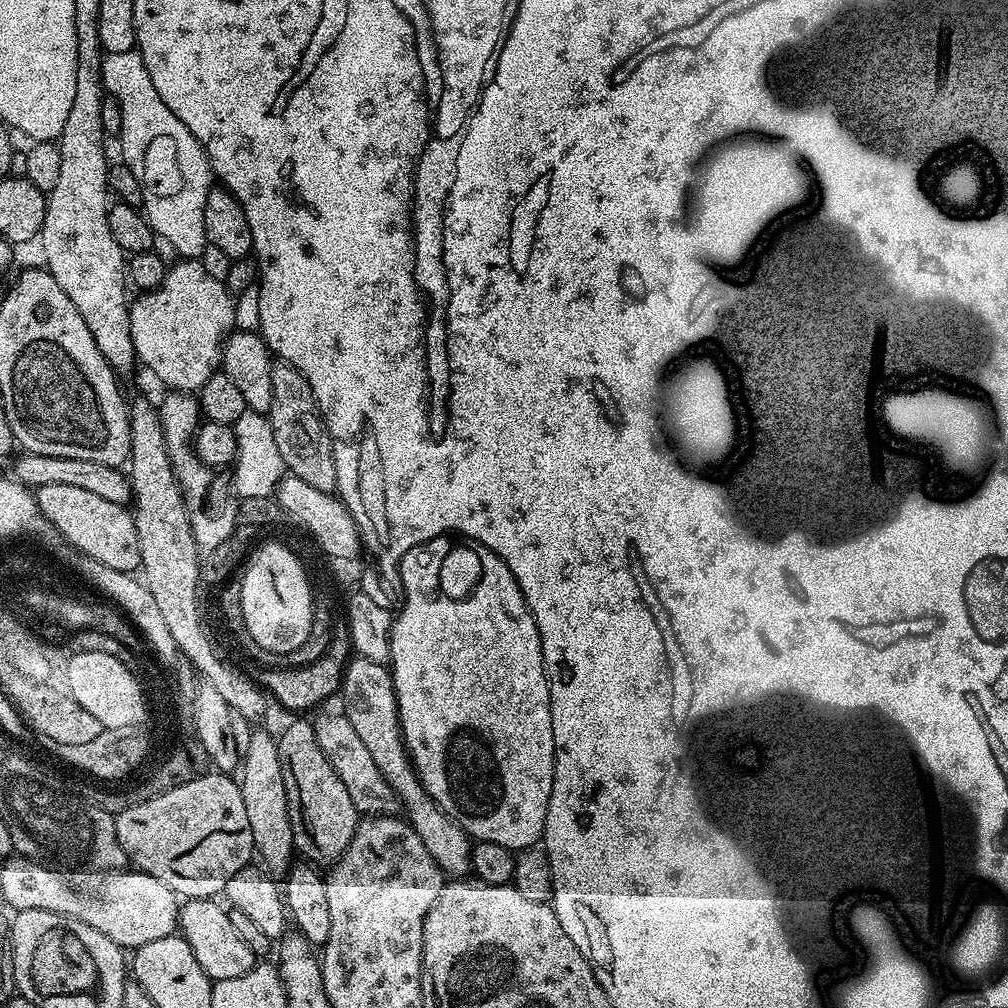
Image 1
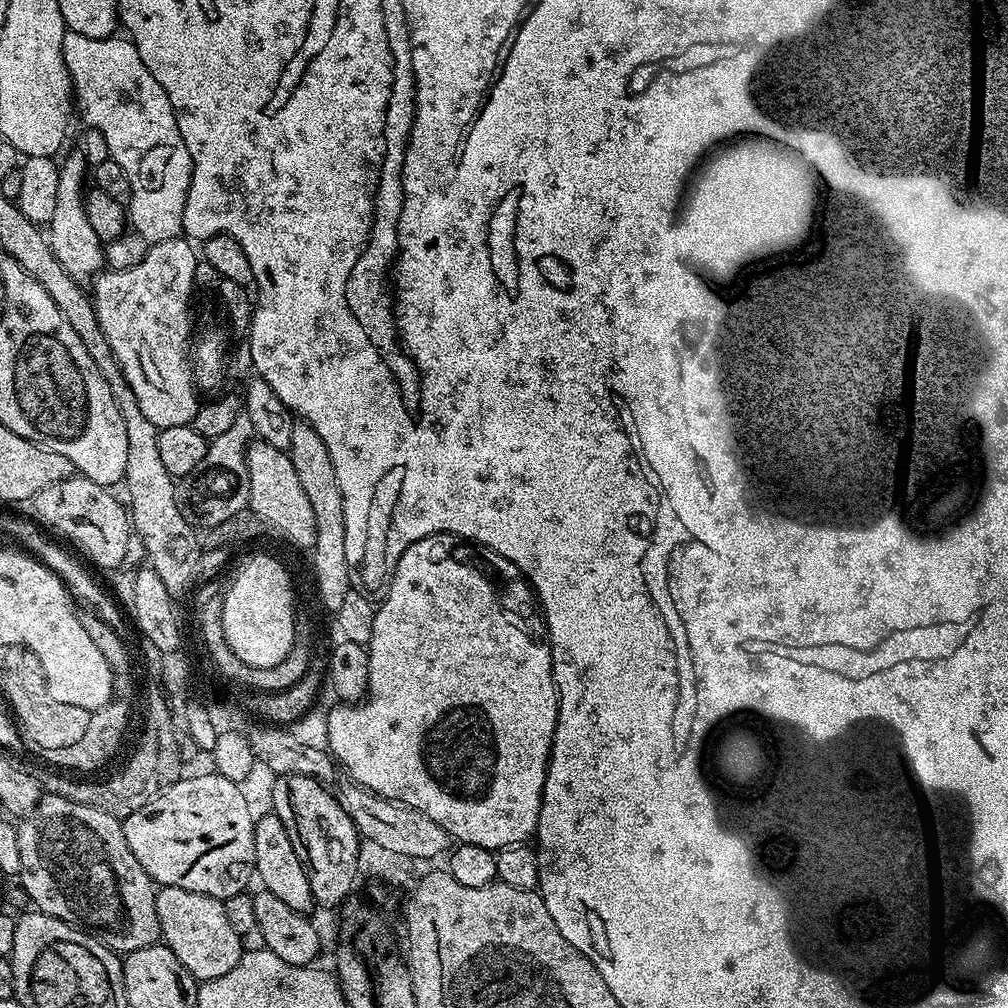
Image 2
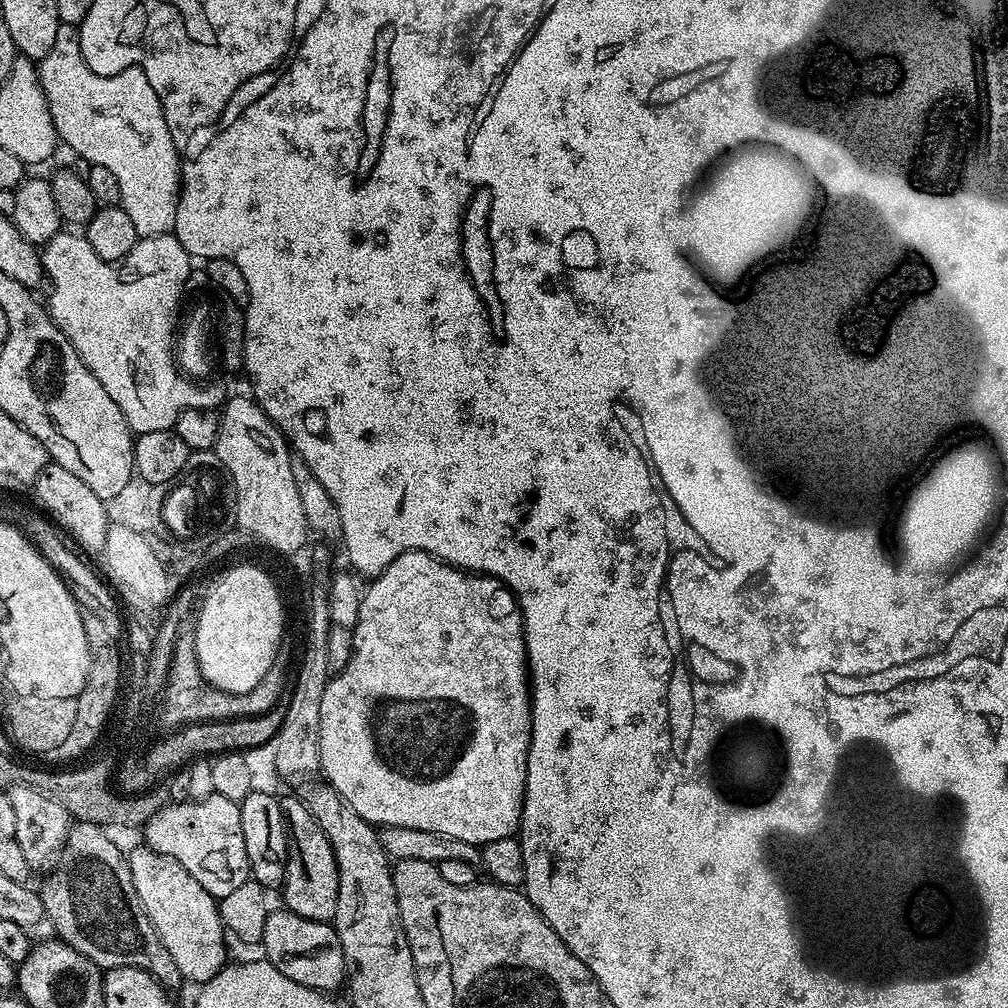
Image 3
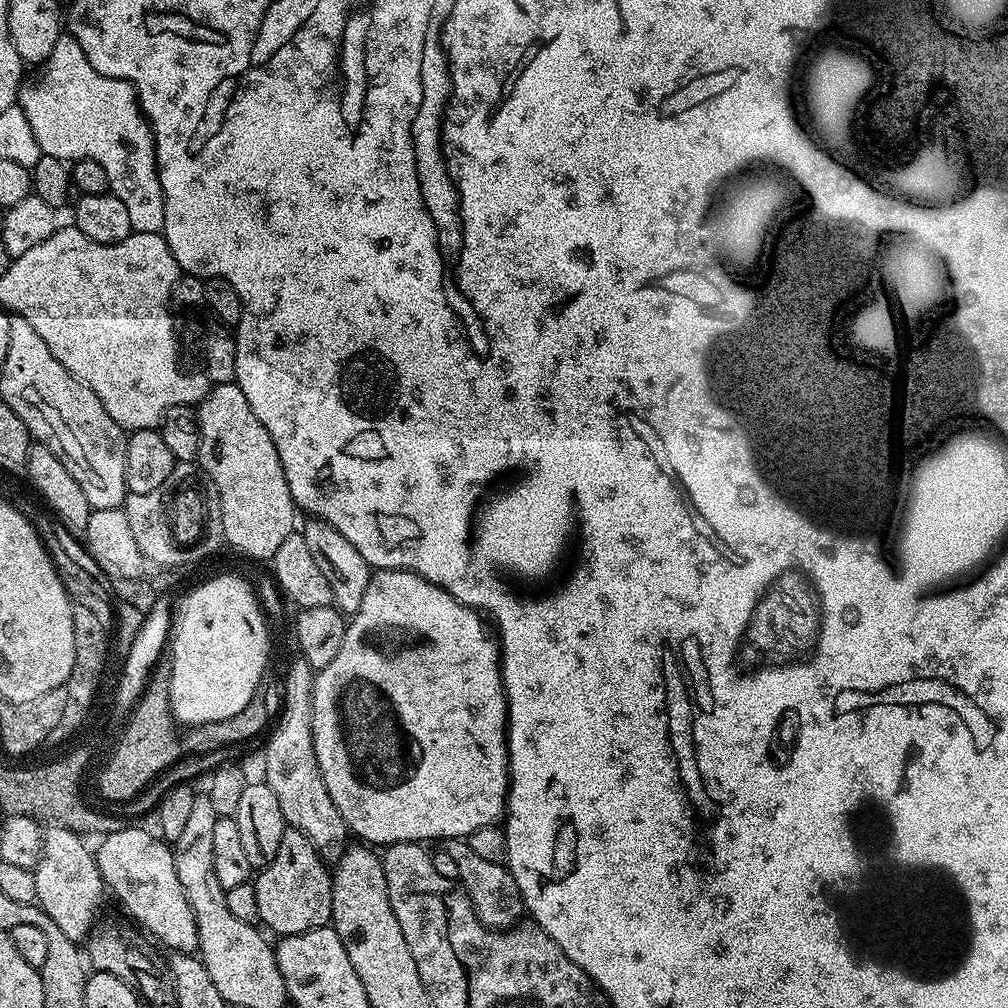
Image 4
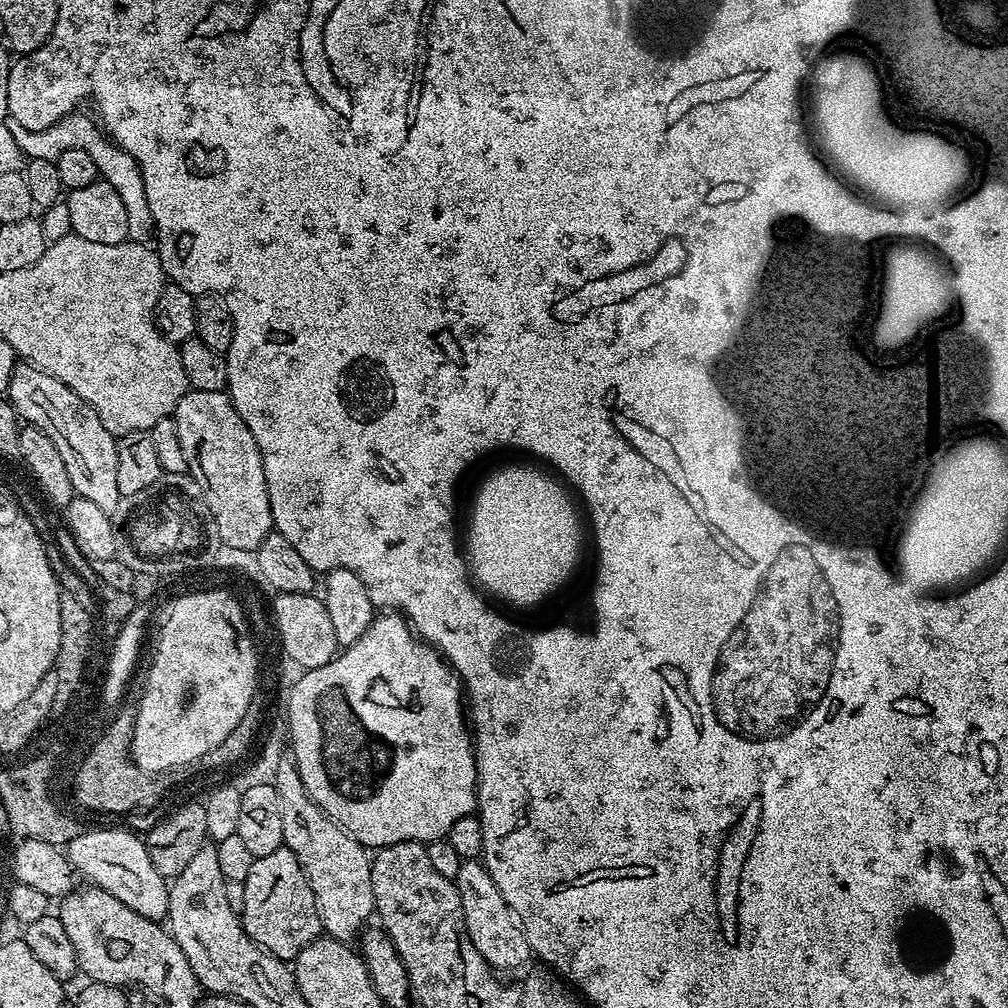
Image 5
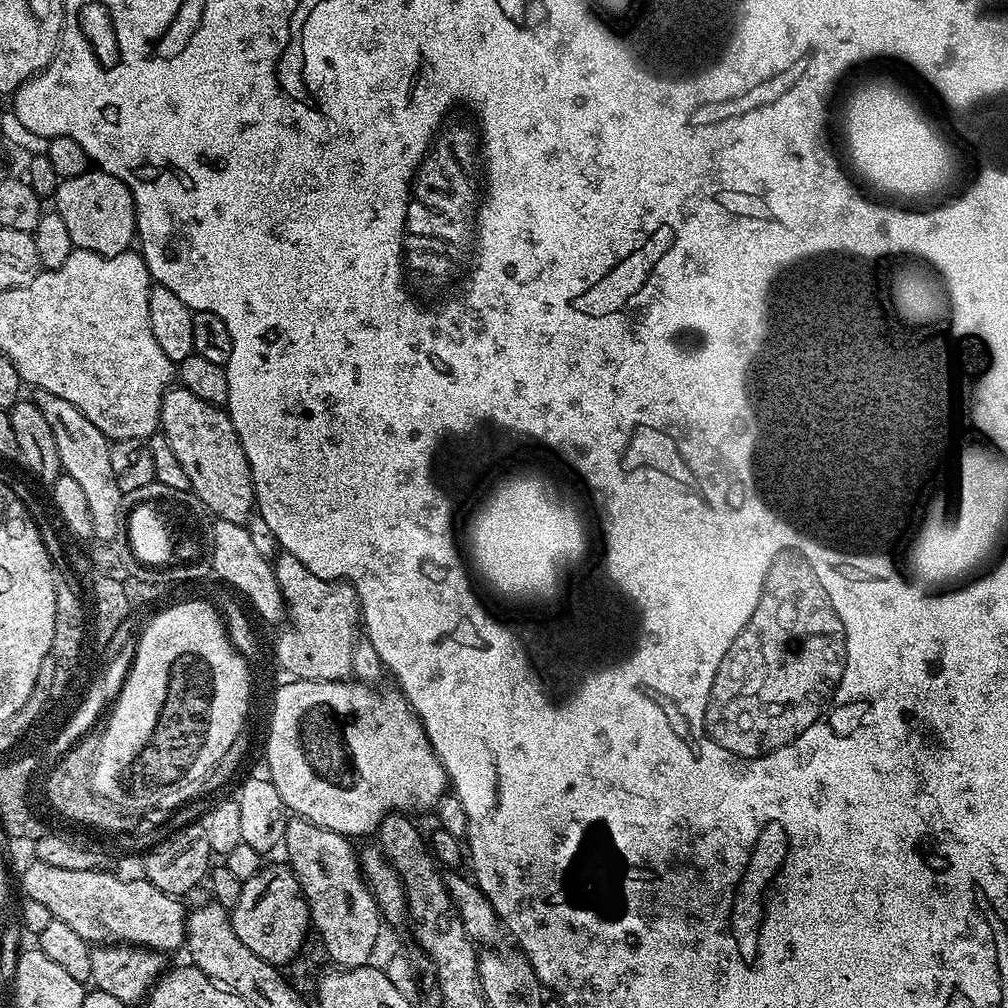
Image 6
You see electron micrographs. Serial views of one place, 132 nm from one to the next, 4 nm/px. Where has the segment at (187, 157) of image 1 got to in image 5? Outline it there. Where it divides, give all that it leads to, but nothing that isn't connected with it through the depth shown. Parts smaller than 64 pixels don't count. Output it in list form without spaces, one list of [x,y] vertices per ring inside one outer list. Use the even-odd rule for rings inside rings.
[[[77,110],[68,116],[63,116],[61,120],[54,122],[54,126],[44,130],[26,130],[16,126],[12,128],[12,133],[28,160],[46,158],[56,161],[63,151],[86,150],[97,163],[99,175],[110,186],[114,186],[114,190],[118,190],[118,196],[126,205],[128,240],[134,244],[151,245],[154,240],[156,223],[150,214],[150,202],[146,202],[146,182],[142,178],[142,170],[136,159],[112,141],[106,135],[103,127],[91,115],[89,116],[83,110]]]

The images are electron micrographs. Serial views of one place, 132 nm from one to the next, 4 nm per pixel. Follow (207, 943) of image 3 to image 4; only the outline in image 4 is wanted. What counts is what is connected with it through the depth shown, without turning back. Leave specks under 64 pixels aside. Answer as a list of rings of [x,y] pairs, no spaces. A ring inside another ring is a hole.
[[[126,826],[117,832],[109,832],[101,839],[104,841],[101,842],[100,849],[97,847],[94,852],[100,877],[103,878],[107,891],[111,895],[113,892],[120,899],[121,906],[137,920],[135,923],[157,945],[165,944],[172,952],[195,953],[198,926],[194,922],[194,910],[186,900],[186,890],[182,890],[182,882],[178,882],[178,870],[174,870],[173,849],[159,835],[151,836],[144,828],[132,827],[136,826]]]

